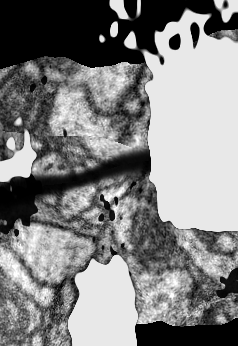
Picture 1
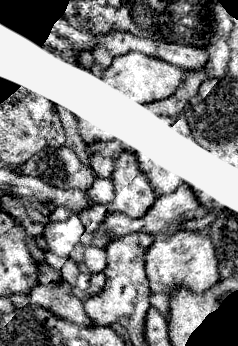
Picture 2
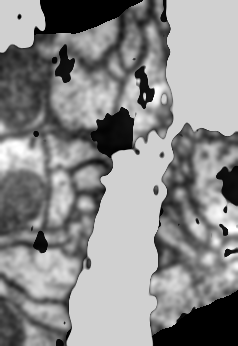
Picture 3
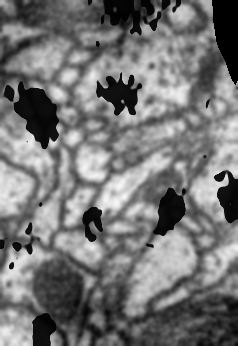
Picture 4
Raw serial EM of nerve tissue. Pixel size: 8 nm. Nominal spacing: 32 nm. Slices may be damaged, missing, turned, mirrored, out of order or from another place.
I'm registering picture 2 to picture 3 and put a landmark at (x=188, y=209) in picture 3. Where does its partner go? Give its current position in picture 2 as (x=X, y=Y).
(x=24, y=217)

